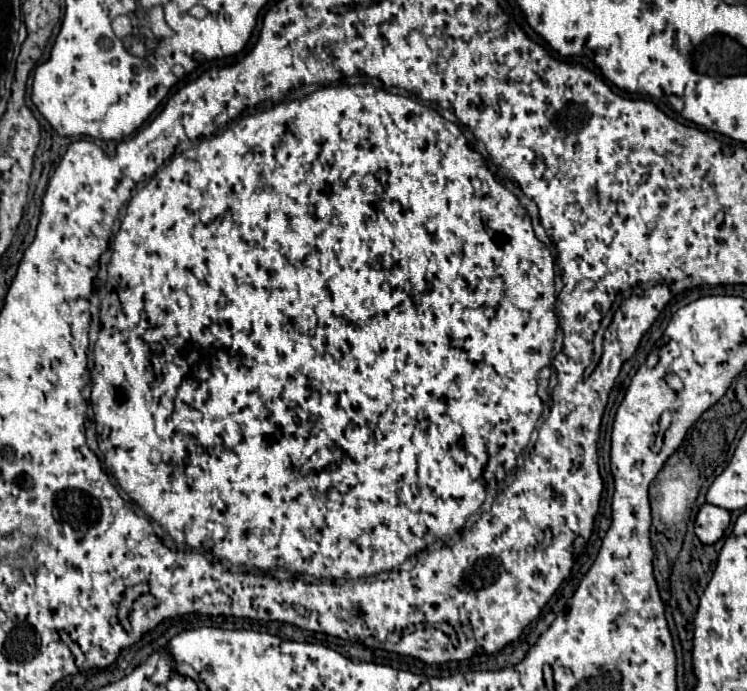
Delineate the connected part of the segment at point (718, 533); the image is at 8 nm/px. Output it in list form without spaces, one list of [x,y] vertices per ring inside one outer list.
[[[705,503],[695,519],[695,535],[703,545],[713,545],[723,537],[725,529],[729,527],[729,521],[731,515],[727,509]]]

